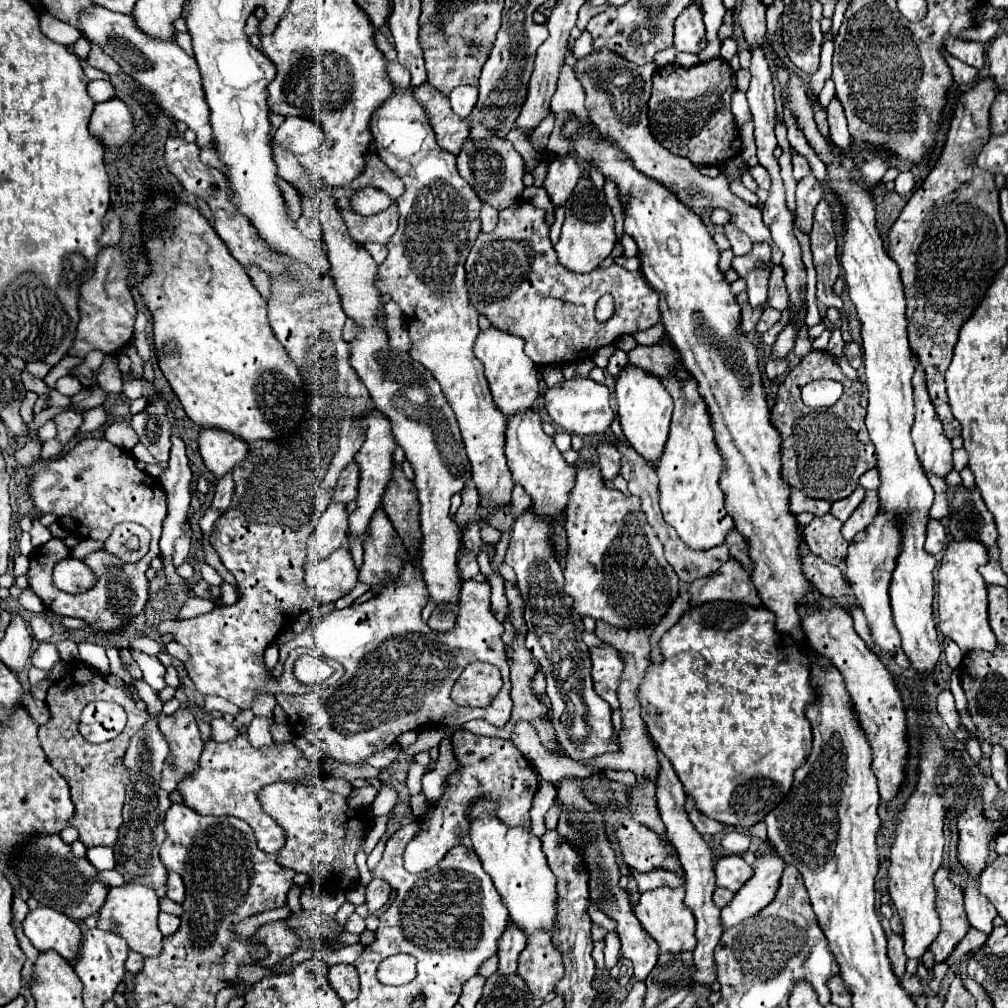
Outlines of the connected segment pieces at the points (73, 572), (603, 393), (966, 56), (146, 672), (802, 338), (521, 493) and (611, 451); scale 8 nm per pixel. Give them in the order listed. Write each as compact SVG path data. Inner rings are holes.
M68 557L54 567L54 585L66 593L84 593L94 581L96 575L80 559Z
M570 379L562 385L556 385L546 391L544 405L550 419L570 435L604 435L614 423L614 409L610 405L610 391L606 385L596 383L592 379Z
M952 36L945 37L946 50L954 57L958 57L960 61L972 65L974 69L982 69L984 67L984 51L986 51L986 43L976 43L976 41L962 41Z
M134 651L134 659L138 661L140 669L142 669L142 677L144 681L158 693L166 687L164 683L164 665L158 661L158 657L150 657L146 653L140 653L140 651Z
M804 325L800 331L798 331L798 339L796 339L796 345L794 345L794 353L798 359L806 357L806 353L812 351L812 343L810 343L810 337L808 337L808 327Z
M516 485L514 493L512 493L512 515L514 515L514 519L526 509L530 509L530 495L520 485Z
M602 443L598 445L598 457L600 457L600 471L604 481L612 481L620 475L620 453L614 445Z

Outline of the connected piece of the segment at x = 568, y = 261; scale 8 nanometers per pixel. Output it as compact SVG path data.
M588 175L580 177L574 193L566 201L566 221L562 225L560 241L554 245L558 263L574 273L590 273L598 269L598 265L612 253L614 245L614 217L604 199L604 191L598 191L588 179Z

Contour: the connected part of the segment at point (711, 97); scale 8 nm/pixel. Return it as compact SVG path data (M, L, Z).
M724 59L700 63L690 69L676 63L656 69L648 101L648 119L654 139L670 153L686 157L696 167L724 165L740 153L740 133L730 111L730 97L734 91L734 71Z

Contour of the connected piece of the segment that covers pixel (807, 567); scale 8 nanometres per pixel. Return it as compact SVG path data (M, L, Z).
M802 537L800 541L800 563L802 563L802 571L806 575L806 579L816 587L822 589L824 595L836 599L838 605L842 605L844 609L848 609L850 603L856 603L856 597L848 585L848 581L842 577L842 571L826 561L822 561L820 557L814 557L808 551L808 545Z

